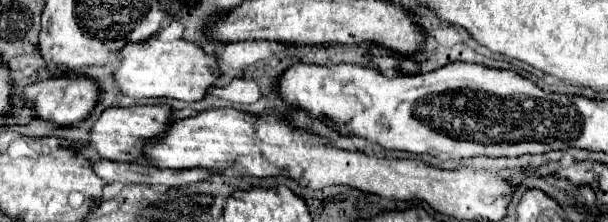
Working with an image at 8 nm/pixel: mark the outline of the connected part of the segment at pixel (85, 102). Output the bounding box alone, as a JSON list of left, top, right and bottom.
[23,76,99,126]

